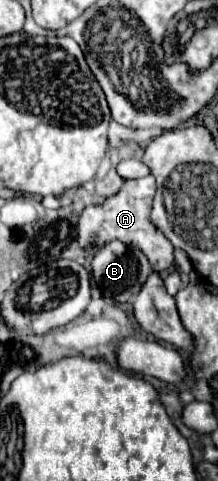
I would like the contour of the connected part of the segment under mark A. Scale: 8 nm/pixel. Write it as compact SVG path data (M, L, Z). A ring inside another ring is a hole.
M144 176L144 178L136 178L136 180L126 180L122 184L122 188L114 196L106 198L102 204L86 206L78 218L80 248L90 248L90 250L98 252L106 244L120 240L126 246L134 246L136 250L144 252L144 256L150 260L154 272L160 272L160 274L166 272L174 264L174 246L162 234L162 230L158 230L150 220L154 192L156 192L154 176Z

